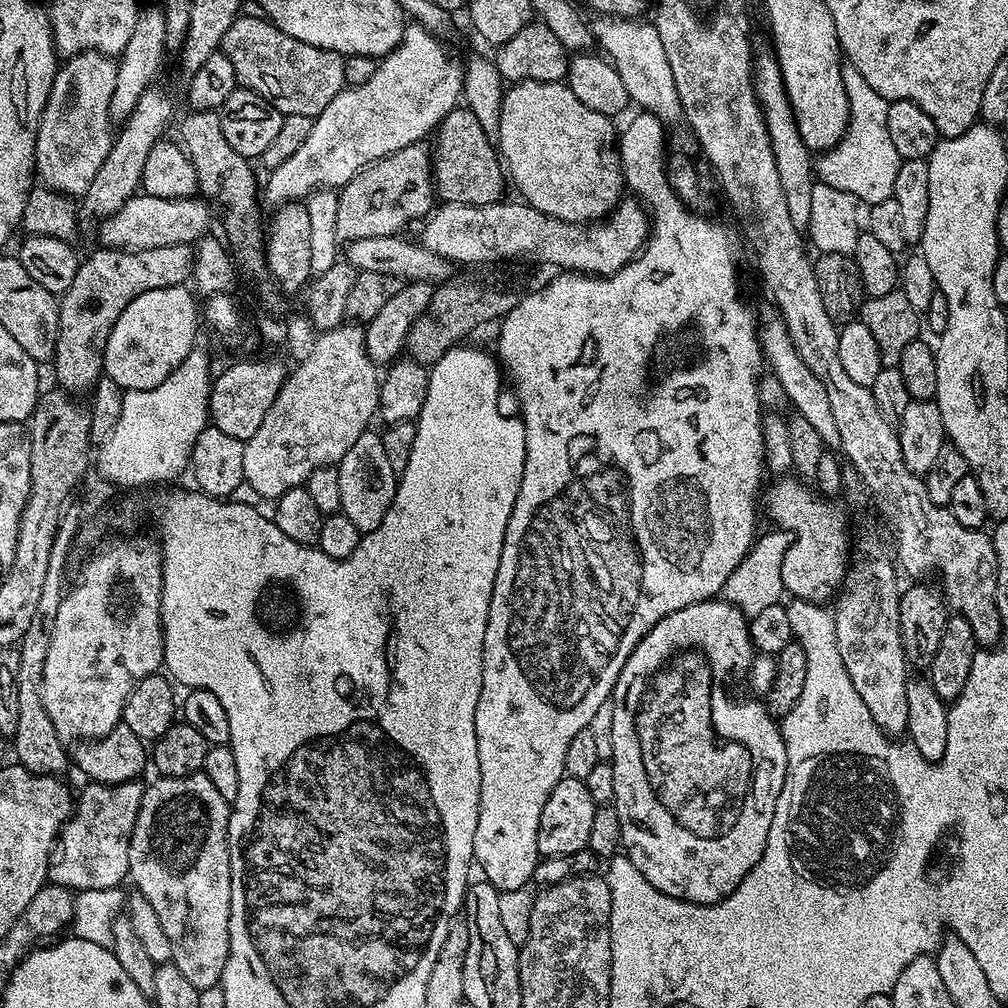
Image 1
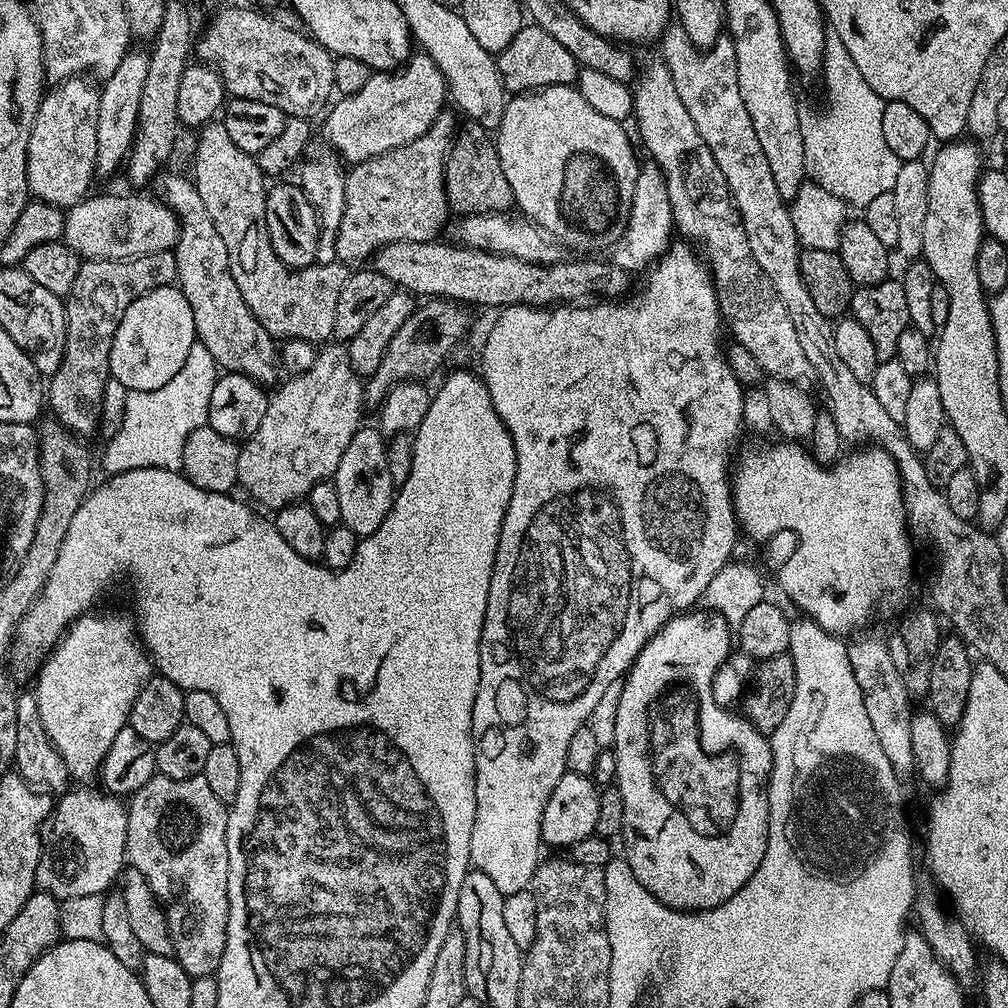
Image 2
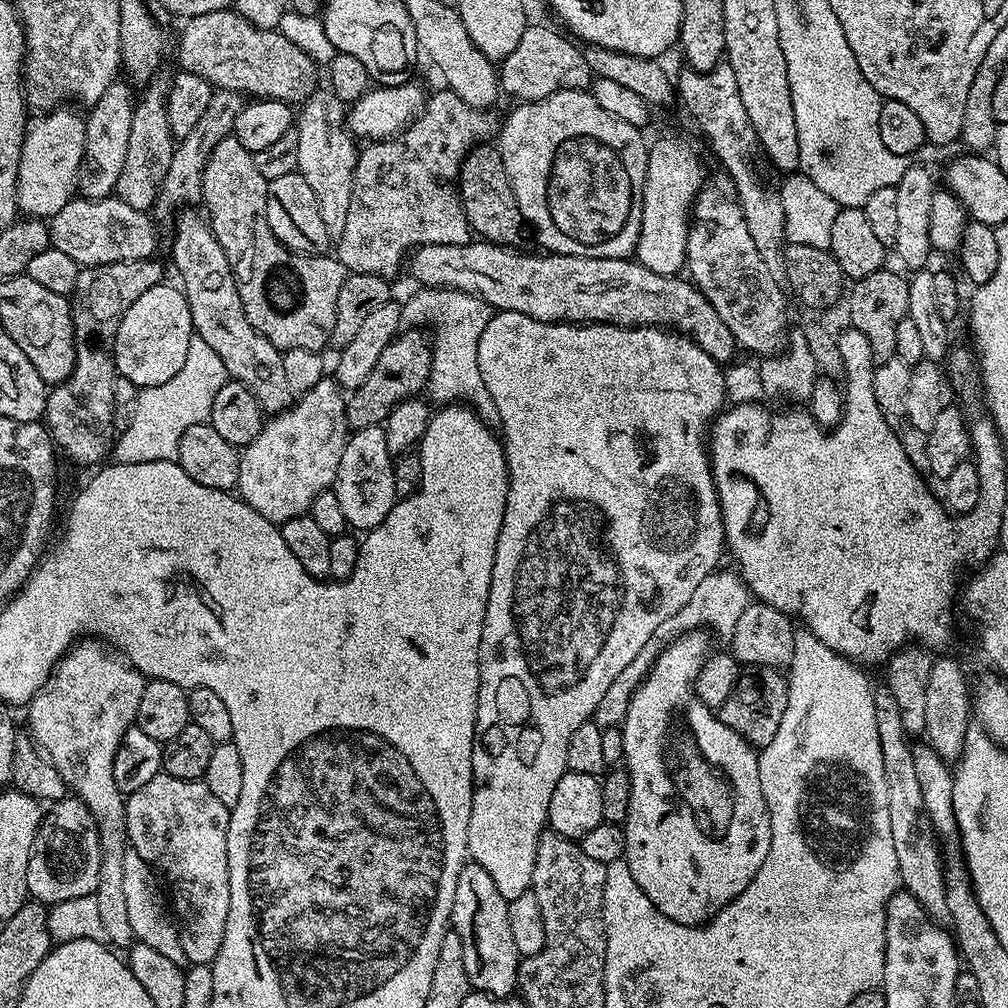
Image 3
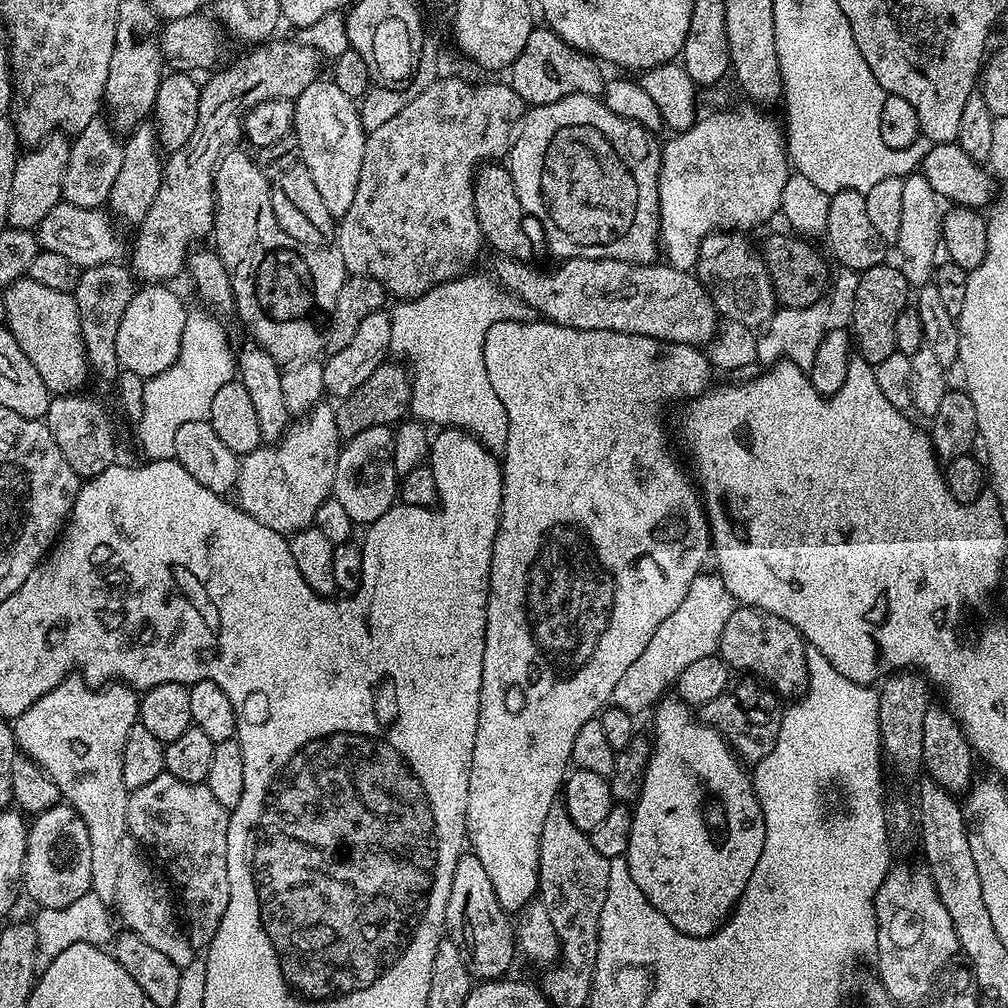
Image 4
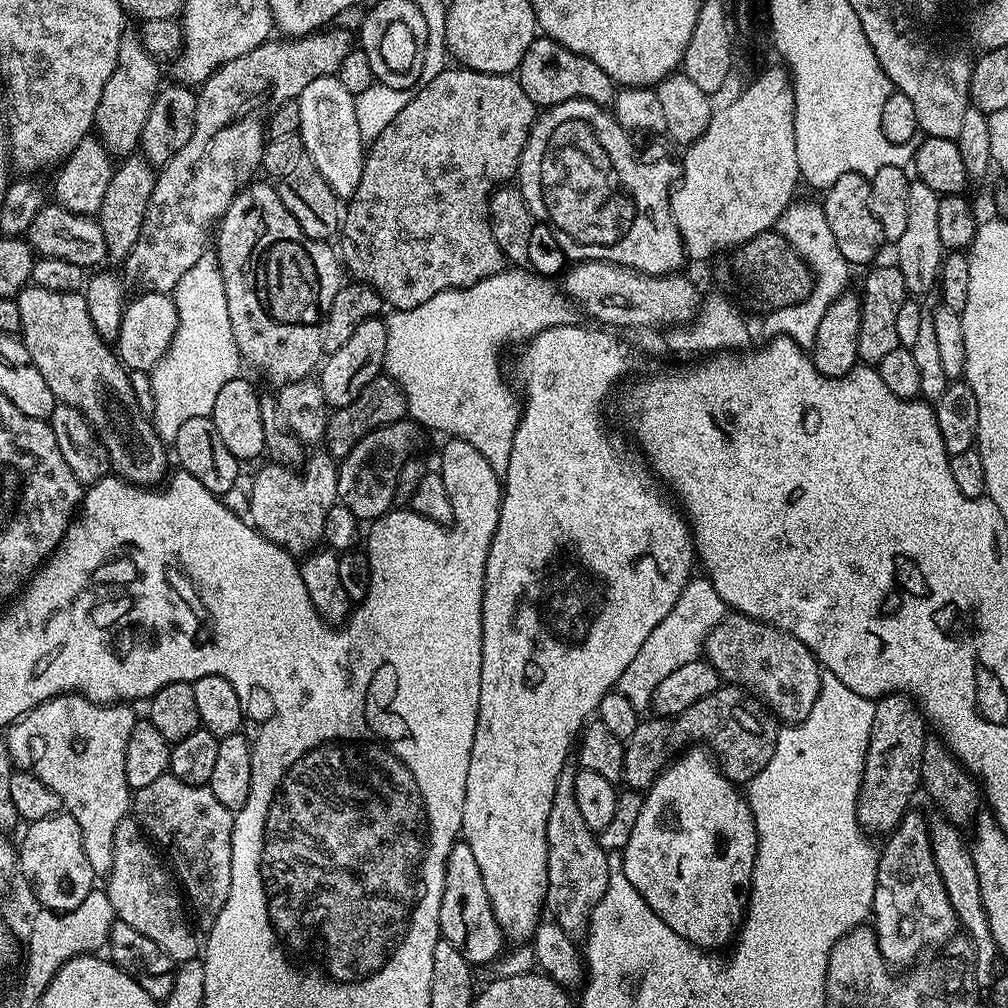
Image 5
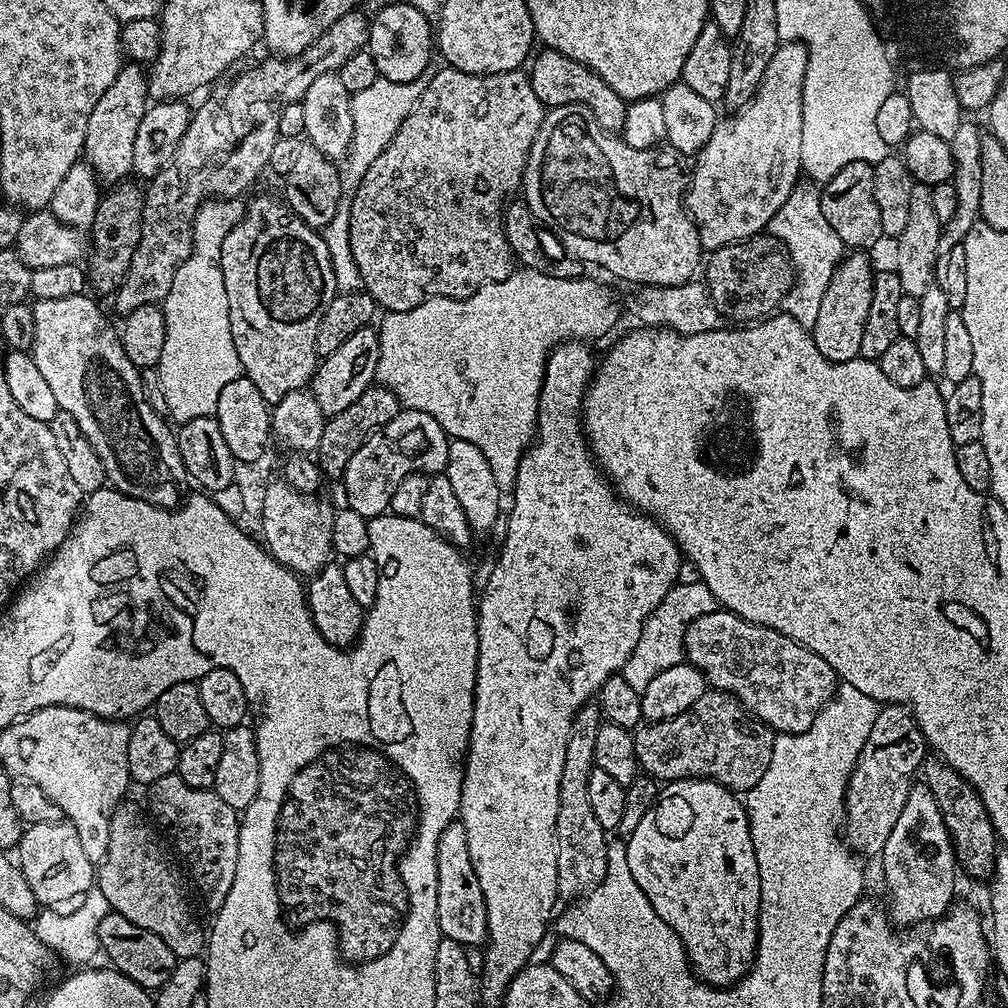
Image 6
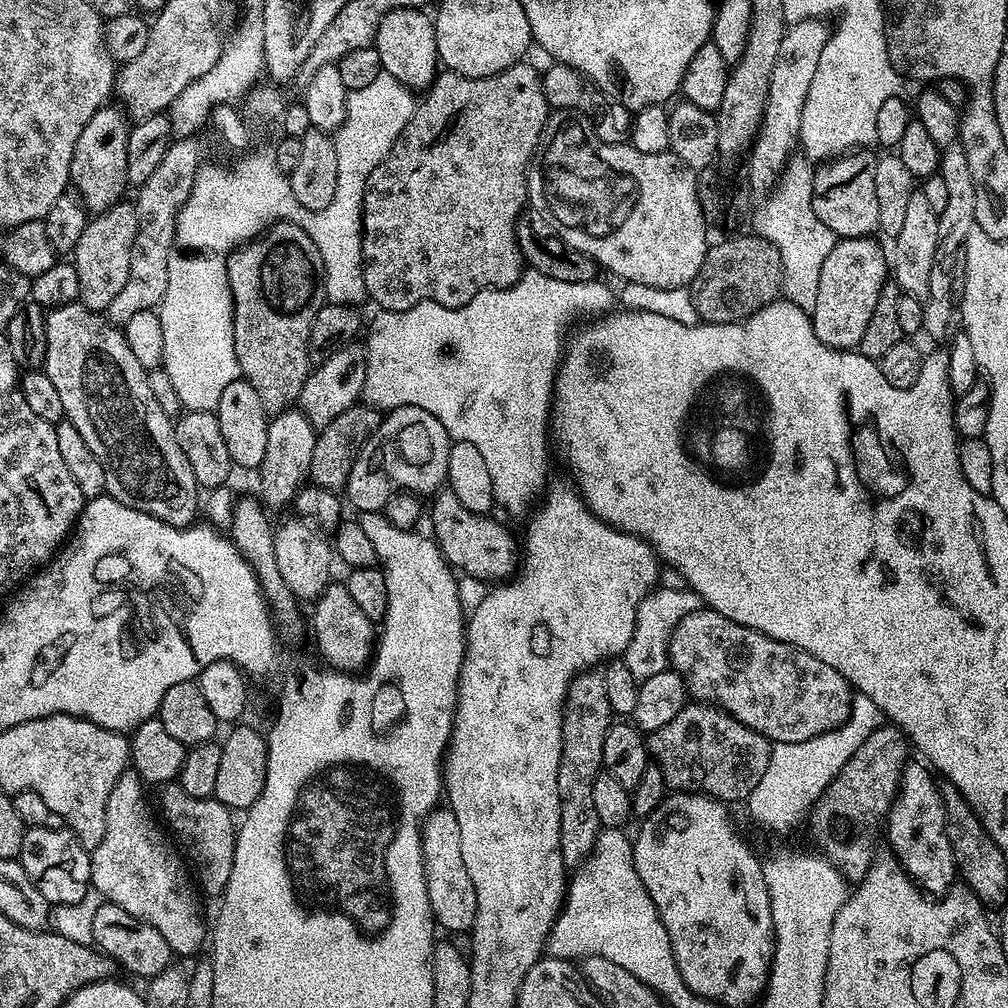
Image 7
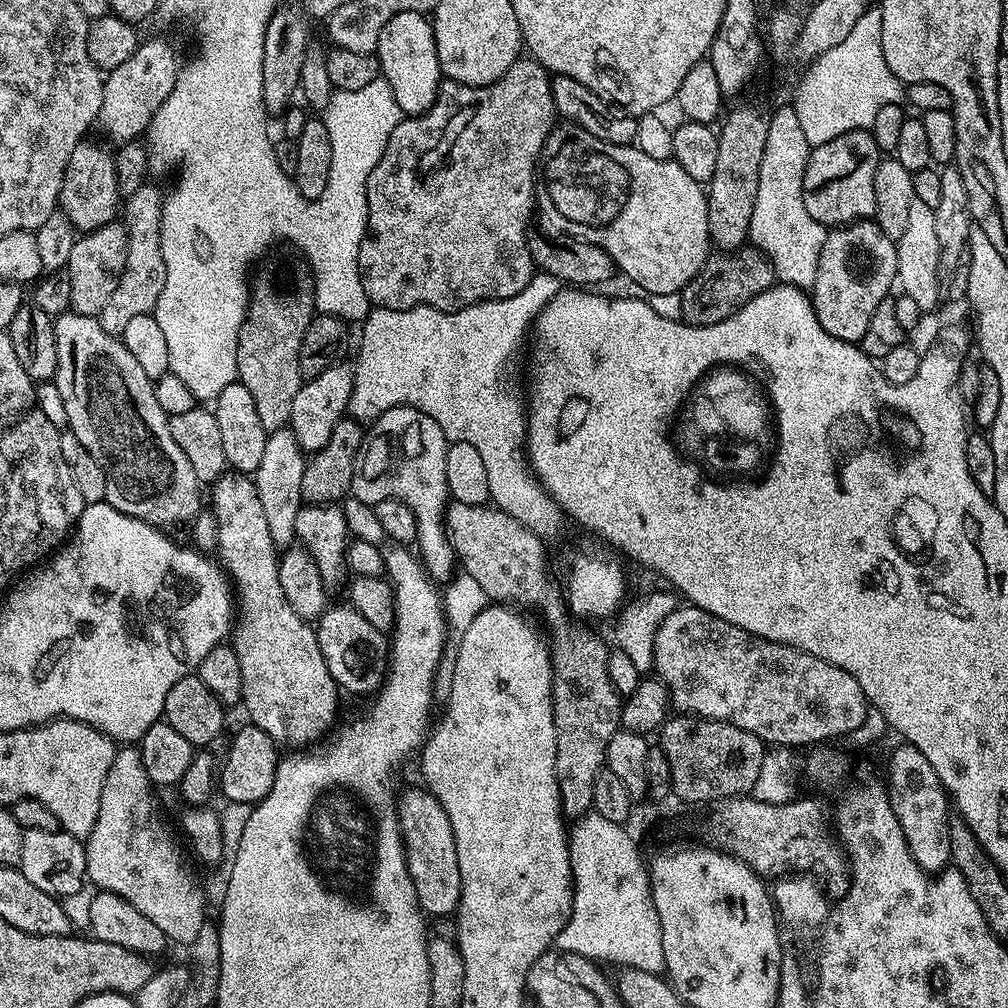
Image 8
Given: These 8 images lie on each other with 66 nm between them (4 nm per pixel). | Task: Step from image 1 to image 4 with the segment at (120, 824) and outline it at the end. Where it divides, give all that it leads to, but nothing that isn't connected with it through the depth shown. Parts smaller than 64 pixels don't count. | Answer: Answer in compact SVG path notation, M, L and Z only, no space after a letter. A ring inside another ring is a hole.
M61 802L50 810L39 813L31 821L26 842L22 888L40 908L70 906L77 898L91 892L90 834L86 822L73 808Z

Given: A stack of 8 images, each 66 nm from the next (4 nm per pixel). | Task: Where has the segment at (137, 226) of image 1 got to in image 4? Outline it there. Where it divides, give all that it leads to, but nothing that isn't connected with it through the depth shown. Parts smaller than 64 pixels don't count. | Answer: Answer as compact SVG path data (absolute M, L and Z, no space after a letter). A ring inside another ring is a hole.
M59 202L42 218L34 231L43 251L62 254L83 270L121 259L120 240L116 237L115 226L113 217L107 211Z

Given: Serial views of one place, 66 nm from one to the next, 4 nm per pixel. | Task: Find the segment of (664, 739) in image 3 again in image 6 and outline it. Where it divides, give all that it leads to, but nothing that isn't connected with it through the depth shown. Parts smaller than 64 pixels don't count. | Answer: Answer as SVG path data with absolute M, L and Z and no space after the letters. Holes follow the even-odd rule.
M693 778L690 780L673 780L665 783L656 793L656 800L646 810L642 822L638 822L633 832L626 837L628 849L626 850L626 862L630 862L630 874L634 874L634 882L642 886L642 894L654 906L658 918L678 934L683 942L684 949L688 952L689 965L697 976L705 984L711 984L714 988L726 988L730 984L736 984L746 975L756 962L756 939L760 929L760 879L758 878L758 858L754 854L754 842L750 838L750 826L748 825L748 809L742 803L741 797L729 788L723 788L713 780Z

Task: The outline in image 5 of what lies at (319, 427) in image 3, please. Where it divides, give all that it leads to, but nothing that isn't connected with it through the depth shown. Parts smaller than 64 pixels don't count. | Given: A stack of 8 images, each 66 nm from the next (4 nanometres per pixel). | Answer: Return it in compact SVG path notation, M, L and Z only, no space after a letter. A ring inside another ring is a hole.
M320 450L307 457L302 470L285 468L273 462L266 463L265 468L256 472L252 480L252 489L248 492L248 512L252 527L258 529L263 536L270 538L278 546L282 546L287 552L293 554L308 554L313 551L324 539L324 527L326 526L326 514L330 506L338 502L336 491L338 490L337 461L332 459L327 450Z

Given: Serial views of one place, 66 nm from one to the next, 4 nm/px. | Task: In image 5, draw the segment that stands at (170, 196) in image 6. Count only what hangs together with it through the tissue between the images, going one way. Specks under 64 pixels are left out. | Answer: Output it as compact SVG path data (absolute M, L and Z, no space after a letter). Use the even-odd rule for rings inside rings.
M321 30L310 36L302 36L299 38L270 38L262 46L258 46L254 50L250 50L250 54L242 54L242 58L234 58L214 73L209 80L205 80L198 92L196 101L196 125L192 127L190 134L190 142L186 142L186 146L182 146L182 150L178 150L178 154L174 154L174 158L170 158L170 162L166 162L159 171L156 172L156 181L154 182L154 194L150 194L150 202L146 206L146 218L142 222L142 230L138 234L138 242L134 242L134 246L130 250L128 259L123 261L122 276L130 285L133 293L142 292L167 292L175 293L178 282L182 282L182 274L186 274L186 270L190 270L190 266L194 266L194 262L198 262L198 258L202 258L202 254L210 244L210 229L223 216L224 211L230 206L230 202L240 191L241 187L247 185L253 179L252 171L261 167L264 158L264 145L266 143L266 113L275 108L278 104L285 104L291 100L297 101L302 94L302 90L319 76L335 76L342 66L342 58L346 58L346 54L351 52L354 47L354 40L347 36L344 32L328 32L332 30Z

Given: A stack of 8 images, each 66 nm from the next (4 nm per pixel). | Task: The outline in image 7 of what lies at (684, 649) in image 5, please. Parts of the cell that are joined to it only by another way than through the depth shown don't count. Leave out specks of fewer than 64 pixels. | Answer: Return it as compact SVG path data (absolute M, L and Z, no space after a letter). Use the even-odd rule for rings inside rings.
M687 586L679 587L657 587L649 592L648 596L636 607L634 632L622 659L637 681L645 680L667 669L670 662L668 658L669 638L672 632L682 617L701 609L700 596Z

